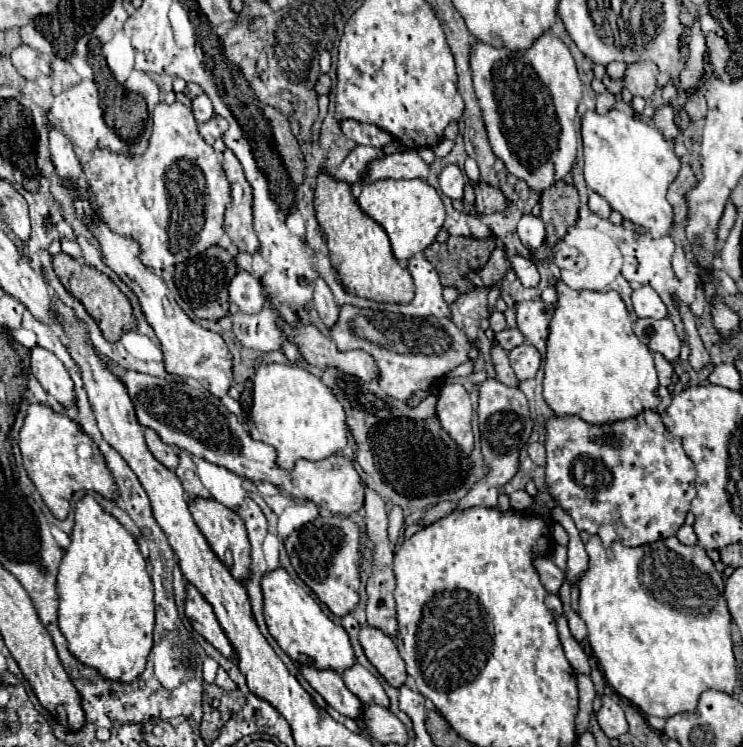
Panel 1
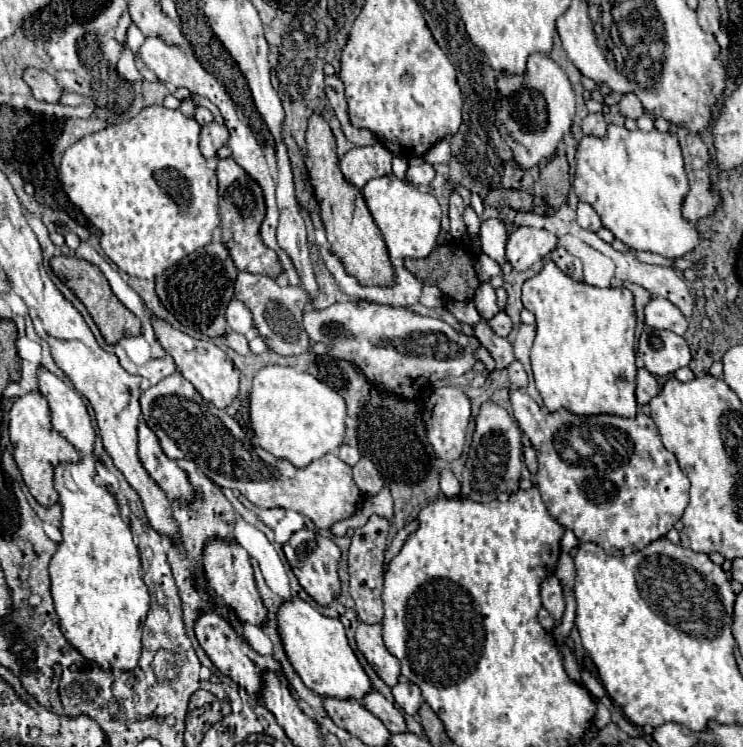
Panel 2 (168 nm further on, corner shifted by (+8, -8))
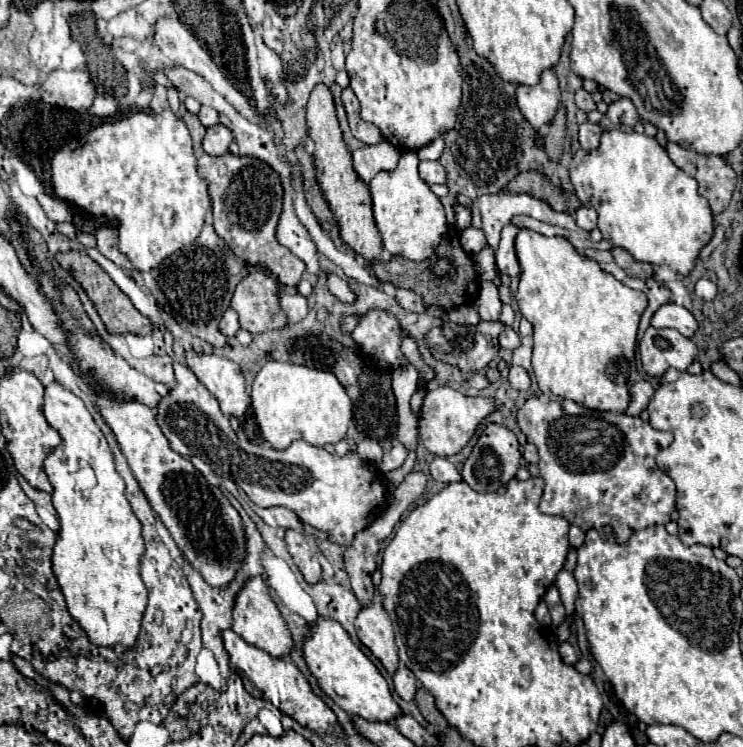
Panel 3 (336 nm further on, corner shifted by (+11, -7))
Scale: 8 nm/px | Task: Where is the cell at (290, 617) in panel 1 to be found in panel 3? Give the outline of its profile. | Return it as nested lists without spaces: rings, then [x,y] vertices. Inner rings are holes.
[[[320,617],[320,623],[312,625],[314,635],[304,641],[304,659],[318,679],[318,685],[326,695],[334,699],[346,713],[362,717],[370,723],[394,723],[398,715],[402,715],[400,705],[394,701],[390,687],[378,667],[372,663],[368,655],[362,653],[360,647],[352,643],[348,633],[338,621]]]

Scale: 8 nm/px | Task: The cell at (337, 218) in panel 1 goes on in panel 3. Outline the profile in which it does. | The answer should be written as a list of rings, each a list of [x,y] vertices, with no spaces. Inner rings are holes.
[[[318,83],[308,99],[308,133],[314,141],[314,159],[316,159],[316,173],[320,179],[320,187],[324,191],[326,201],[330,203],[330,209],[334,217],[338,219],[340,237],[342,241],[354,249],[360,257],[366,261],[376,261],[382,253],[382,239],[372,215],[372,197],[368,185],[358,177],[358,173],[352,167],[352,155],[342,139],[342,129],[336,115],[336,105],[330,89],[324,83]]]

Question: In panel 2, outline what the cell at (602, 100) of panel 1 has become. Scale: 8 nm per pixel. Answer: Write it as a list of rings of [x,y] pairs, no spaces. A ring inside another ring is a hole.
[[[597,112],[597,114],[587,114],[583,118],[583,132],[585,134],[593,134],[593,136],[603,136],[605,130],[607,130],[607,122],[603,118],[603,112]]]

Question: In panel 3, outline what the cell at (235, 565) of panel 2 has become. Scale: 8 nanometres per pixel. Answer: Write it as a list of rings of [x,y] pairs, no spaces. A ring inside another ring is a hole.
[[[254,577],[250,579],[244,589],[240,591],[240,595],[236,597],[236,607],[234,607],[234,633],[238,633],[246,643],[266,651],[268,655],[282,659],[288,657],[294,649],[294,641],[292,641],[292,633],[282,617],[282,613],[278,611],[276,603],[272,601],[270,593],[268,593],[268,585],[264,583],[262,577]]]

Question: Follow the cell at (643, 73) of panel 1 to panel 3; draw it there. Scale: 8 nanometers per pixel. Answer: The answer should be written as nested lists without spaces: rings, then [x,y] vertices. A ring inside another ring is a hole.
[[[618,99],[618,101],[610,103],[608,111],[606,111],[606,117],[616,125],[624,123],[624,125],[630,125],[630,127],[634,127],[640,121],[640,117],[636,113],[636,107],[630,99]]]

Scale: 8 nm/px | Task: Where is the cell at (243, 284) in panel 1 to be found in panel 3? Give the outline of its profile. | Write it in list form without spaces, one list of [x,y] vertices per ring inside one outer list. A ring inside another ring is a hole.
[[[226,309],[226,311],[224,311],[224,315],[222,315],[222,321],[220,321],[220,325],[218,325],[218,327],[220,327],[220,331],[222,331],[226,337],[234,337],[234,335],[236,335],[236,331],[240,329],[236,311]]]

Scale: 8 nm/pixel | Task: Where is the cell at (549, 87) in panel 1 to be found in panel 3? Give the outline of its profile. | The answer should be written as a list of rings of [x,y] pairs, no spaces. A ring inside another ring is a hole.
[[[544,71],[540,81],[532,87],[518,85],[516,99],[522,115],[532,123],[532,127],[540,129],[542,125],[548,125],[560,105],[560,87],[554,71]]]

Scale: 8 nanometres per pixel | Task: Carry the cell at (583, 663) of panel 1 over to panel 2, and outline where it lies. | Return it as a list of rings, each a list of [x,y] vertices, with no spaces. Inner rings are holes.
[[[549,576],[543,580],[541,584],[541,600],[543,606],[549,610],[549,614],[555,620],[555,626],[561,624],[563,612],[565,612],[565,600],[563,600],[563,592],[561,592],[561,584],[555,576]]]

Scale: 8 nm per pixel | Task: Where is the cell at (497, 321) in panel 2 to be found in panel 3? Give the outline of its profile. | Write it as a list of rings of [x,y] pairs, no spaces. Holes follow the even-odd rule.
[[[506,327],[498,341],[500,341],[500,347],[504,347],[504,349],[516,349],[516,347],[520,347],[522,339],[520,339],[520,335],[512,327]]]

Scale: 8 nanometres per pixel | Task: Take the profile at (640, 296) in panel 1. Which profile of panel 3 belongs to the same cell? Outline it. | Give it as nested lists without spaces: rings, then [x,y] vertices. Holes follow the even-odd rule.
[[[666,303],[652,317],[652,327],[672,327],[680,331],[684,337],[692,337],[698,329],[698,321],[694,315],[676,303]]]

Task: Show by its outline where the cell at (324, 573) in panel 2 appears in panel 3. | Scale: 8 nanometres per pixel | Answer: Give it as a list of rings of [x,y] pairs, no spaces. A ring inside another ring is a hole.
[[[288,529],[284,539],[286,539],[292,561],[302,571],[304,579],[308,583],[318,583],[322,579],[322,569],[319,563],[320,551],[314,539],[294,529]]]

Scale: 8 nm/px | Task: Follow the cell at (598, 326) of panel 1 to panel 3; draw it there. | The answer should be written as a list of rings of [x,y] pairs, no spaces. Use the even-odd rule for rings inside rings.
[[[520,229],[514,245],[522,269],[516,301],[522,317],[526,317],[534,327],[532,367],[540,391],[552,401],[572,399],[588,409],[624,413],[630,403],[630,383],[638,381],[634,359],[636,333],[640,317],[648,307],[648,297],[642,291],[626,287],[600,269],[596,261],[578,253],[566,237],[544,237],[532,229]]]

